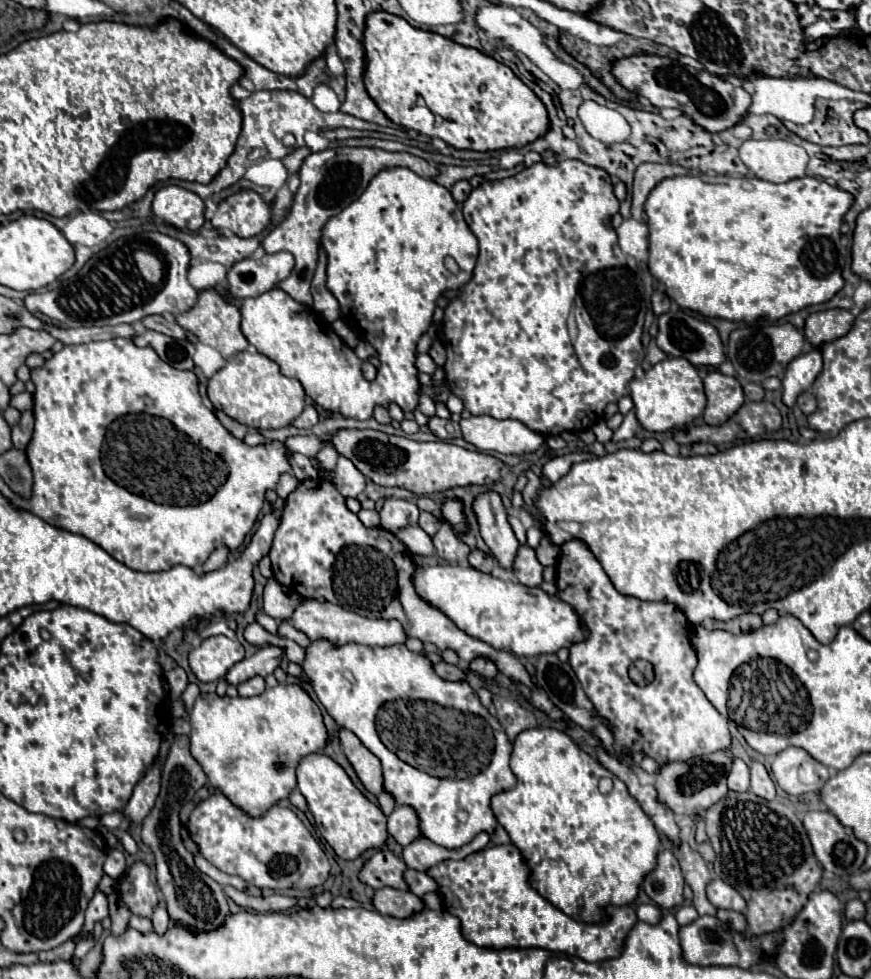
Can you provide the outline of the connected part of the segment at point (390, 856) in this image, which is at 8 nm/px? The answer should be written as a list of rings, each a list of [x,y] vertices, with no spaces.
[[[379,850],[363,866],[359,878],[361,878],[361,882],[369,884],[373,890],[379,890],[385,886],[391,886],[397,890],[407,890],[407,884],[403,880],[405,868],[407,868],[405,862],[401,858],[397,858],[393,852]]]

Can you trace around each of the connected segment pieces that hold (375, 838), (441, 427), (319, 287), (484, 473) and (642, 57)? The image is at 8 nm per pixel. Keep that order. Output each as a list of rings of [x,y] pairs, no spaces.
[[[309,754],[305,760],[301,760],[297,768],[297,786],[305,796],[323,838],[339,858],[355,860],[365,850],[381,848],[387,842],[387,816],[383,810],[369,802],[347,776],[347,772],[327,754]]]
[[[431,416],[427,428],[429,428],[437,438],[441,438],[441,440],[449,440],[449,432],[445,430],[445,424],[447,424],[447,420],[443,422],[439,416]]]
[[[321,248],[319,250],[319,262],[317,262],[317,270],[315,270],[315,276],[313,276],[313,298],[315,298],[315,304],[313,308],[321,314],[323,320],[327,322],[335,322],[339,318],[339,302],[337,298],[329,292],[327,288],[327,254],[325,250]]]
[[[339,430],[333,438],[333,446],[339,450],[341,456],[349,458],[367,478],[371,478],[379,486],[401,486],[415,494],[429,494],[447,490],[453,486],[469,486],[469,484],[495,484],[501,476],[501,468],[505,466],[501,460],[497,460],[491,454],[483,452],[471,452],[461,446],[449,444],[449,442],[417,442],[405,436],[391,436],[377,430]]]
[[[645,52],[625,56],[611,62],[611,74],[623,88],[635,92],[635,96],[647,98],[657,108],[677,108],[707,132],[733,128],[743,120],[751,104],[751,94],[745,88],[733,86],[725,78],[709,74],[707,70],[683,66],[679,60],[667,56],[655,56]]]

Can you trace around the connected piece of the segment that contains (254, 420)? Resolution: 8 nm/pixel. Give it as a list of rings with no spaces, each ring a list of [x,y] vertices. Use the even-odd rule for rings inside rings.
[[[239,352],[231,356],[227,364],[209,378],[207,396],[217,410],[257,430],[289,426],[305,408],[305,390],[301,382],[281,374],[279,366],[259,352]]]

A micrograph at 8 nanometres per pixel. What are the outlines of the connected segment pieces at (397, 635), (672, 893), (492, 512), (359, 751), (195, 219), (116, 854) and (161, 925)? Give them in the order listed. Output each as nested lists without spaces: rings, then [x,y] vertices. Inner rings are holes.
[[[299,598],[299,604],[295,612],[291,614],[289,622],[295,630],[307,634],[311,640],[329,640],[333,644],[365,644],[365,646],[391,646],[391,644],[403,644],[405,632],[397,620],[377,620],[377,618],[363,618],[355,612],[349,612],[337,604],[331,602],[319,602],[313,598]]]
[[[663,848],[657,856],[657,868],[643,880],[643,892],[661,908],[669,910],[683,904],[683,874],[679,868],[679,860],[671,850]]]
[[[485,492],[475,498],[473,510],[479,520],[481,536],[491,550],[491,556],[501,568],[511,568],[519,542],[507,522],[505,508],[497,492]]]
[[[341,730],[341,744],[343,744],[343,752],[349,758],[349,762],[353,764],[357,776],[361,778],[361,782],[365,784],[365,788],[373,794],[379,794],[383,790],[383,772],[381,772],[381,762],[375,754],[371,754],[361,740],[349,732],[349,730]]]
[[[163,186],[155,192],[151,210],[157,218],[173,224],[175,228],[187,228],[197,232],[205,222],[205,206],[199,196],[179,186]]]
[[[111,850],[107,854],[105,860],[105,874],[109,874],[113,880],[117,876],[121,876],[127,869],[127,862],[123,852],[121,850]]]
[[[163,900],[155,906],[155,912],[153,912],[151,920],[153,920],[155,932],[165,932],[165,928],[169,926],[171,918],[169,918],[169,914],[167,914],[167,908],[165,908],[165,902],[163,902]]]

